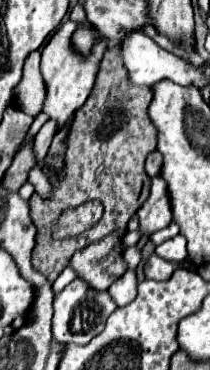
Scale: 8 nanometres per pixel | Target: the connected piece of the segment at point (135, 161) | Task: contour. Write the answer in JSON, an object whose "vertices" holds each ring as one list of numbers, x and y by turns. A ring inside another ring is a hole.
{"vertices":[[110,44,106,50,100,72,88,102,76,110,72,130,66,148,66,166,62,178,52,178,54,192,50,200,42,200,38,194,30,198,30,216,38,228,36,248,32,252,32,266,48,276,50,282,68,266,74,252,86,248,88,244,102,240,110,232,126,232,128,220,138,212,142,202,150,194,150,176,144,170,144,160,156,150,158,136,156,126,148,118,148,106,152,98,152,88,134,86,126,74,122,62,120,44],[88,200,98,200,104,206,102,218,88,230,72,238,54,238,60,212,66,208,76,208]]}

